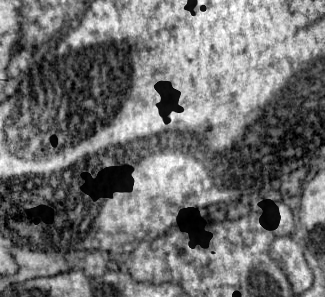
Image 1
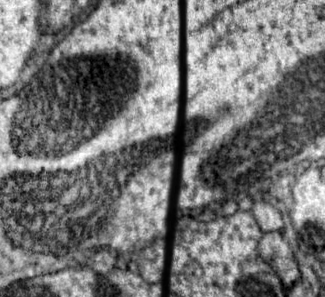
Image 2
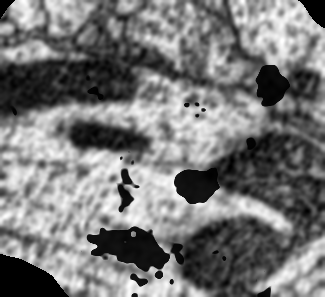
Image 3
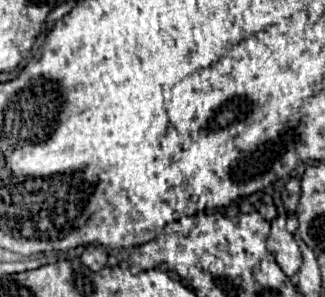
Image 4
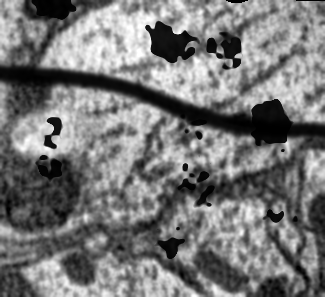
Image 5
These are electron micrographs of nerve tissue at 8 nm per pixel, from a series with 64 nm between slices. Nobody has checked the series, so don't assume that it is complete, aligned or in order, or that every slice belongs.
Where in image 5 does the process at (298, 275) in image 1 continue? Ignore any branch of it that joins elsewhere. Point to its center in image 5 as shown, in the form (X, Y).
(281, 227)

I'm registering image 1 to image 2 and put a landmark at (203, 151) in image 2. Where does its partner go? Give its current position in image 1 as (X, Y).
(217, 151)

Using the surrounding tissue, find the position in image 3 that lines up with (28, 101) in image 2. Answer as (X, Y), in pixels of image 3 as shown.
(246, 276)

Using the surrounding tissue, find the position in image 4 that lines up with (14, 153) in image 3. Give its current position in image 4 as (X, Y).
(276, 53)

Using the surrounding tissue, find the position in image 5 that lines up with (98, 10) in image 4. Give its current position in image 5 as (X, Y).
(96, 23)

